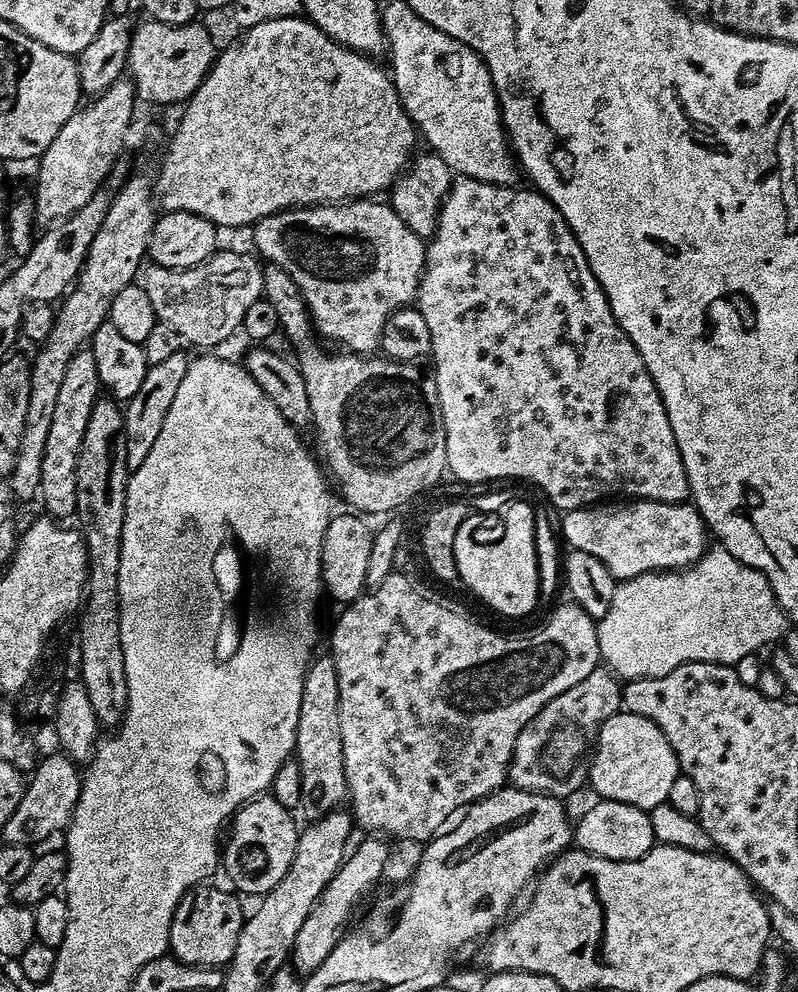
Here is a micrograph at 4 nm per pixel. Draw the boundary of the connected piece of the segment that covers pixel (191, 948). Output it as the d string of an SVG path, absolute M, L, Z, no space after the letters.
M205 882L190 889L178 902L170 922L168 946L171 955L195 968L223 969L232 961L238 934L242 934L246 919L246 911L240 905L241 897L227 887L215 888L214 885Z

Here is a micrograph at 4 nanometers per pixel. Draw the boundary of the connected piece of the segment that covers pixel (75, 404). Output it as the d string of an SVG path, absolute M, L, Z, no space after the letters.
M81 350L70 358L70 366L66 366L66 375L62 377L62 387L58 390L58 399L54 409L50 435L46 438L46 454L42 456L42 482L40 483L39 499L44 499L44 508L49 517L75 517L76 495L78 494L78 458L82 450L82 438L86 438L86 426L90 423L90 410L94 410L96 401L101 399L102 389L98 378L98 365L94 362L91 350Z

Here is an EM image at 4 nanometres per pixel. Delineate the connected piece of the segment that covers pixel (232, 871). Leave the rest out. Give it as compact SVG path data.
M265 794L245 802L231 817L222 844L222 872L228 875L227 883L237 893L262 898L282 882L286 870L290 870L294 862L296 849L298 827L292 816L293 813L284 808L275 796Z

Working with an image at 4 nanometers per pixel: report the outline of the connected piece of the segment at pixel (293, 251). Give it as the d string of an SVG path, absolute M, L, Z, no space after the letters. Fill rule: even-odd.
M357 198L355 200L346 200L343 202L329 202L327 204L310 204L302 208L288 208L285 212L275 212L266 218L262 218L251 229L252 240L256 243L255 251L259 253L269 265L286 270L290 278L295 282L296 287L300 290L300 296L307 304L309 313L314 321L314 328L317 333L320 332L328 340L333 340L333 345L343 346L347 351L359 352L361 354L372 354L380 347L380 339L384 333L386 322L391 318L393 312L398 308L407 308L417 299L420 291L420 282L424 274L424 257L426 255L426 244L421 237L414 234L394 214L394 210L387 203L379 204L376 198Z

